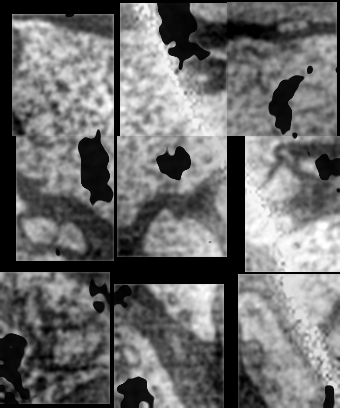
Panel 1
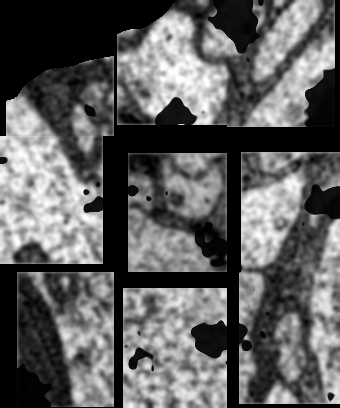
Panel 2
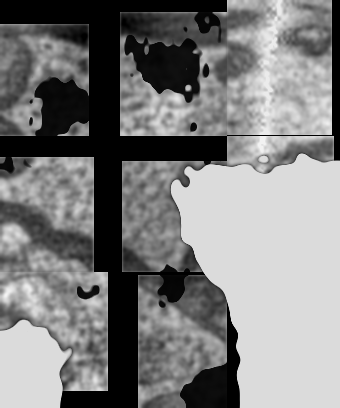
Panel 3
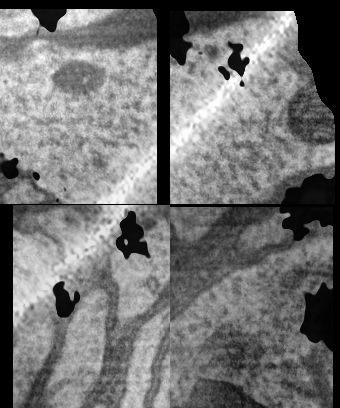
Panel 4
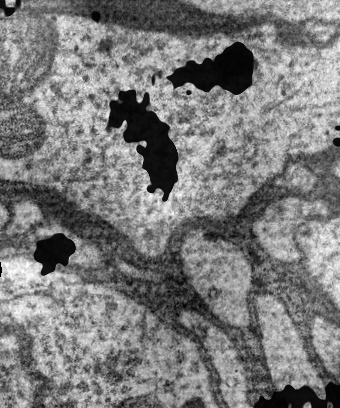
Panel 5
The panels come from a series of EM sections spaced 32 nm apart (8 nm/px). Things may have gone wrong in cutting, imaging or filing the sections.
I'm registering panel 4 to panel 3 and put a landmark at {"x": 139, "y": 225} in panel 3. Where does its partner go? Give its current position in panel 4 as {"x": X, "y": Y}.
{"x": 214, "y": 198}

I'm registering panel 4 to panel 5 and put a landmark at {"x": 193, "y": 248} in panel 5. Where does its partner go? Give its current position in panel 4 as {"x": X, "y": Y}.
{"x": 168, "y": 234}

